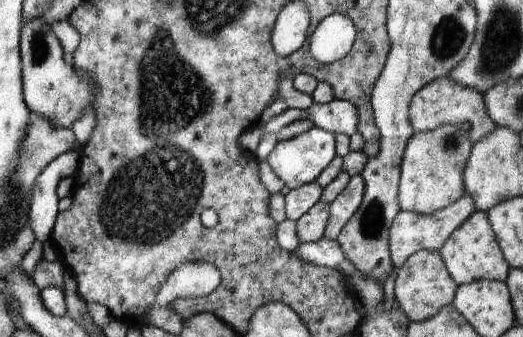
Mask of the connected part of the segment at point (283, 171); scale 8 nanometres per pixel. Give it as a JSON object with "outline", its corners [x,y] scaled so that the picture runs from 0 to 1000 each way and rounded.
{"outline":[[[598,374],[591,389],[581,389],[556,412],[532,415],[509,481],[518,493],[526,519],[533,522],[543,549],[558,564],[602,540],[641,463],[642,412],[639,398]]]}

